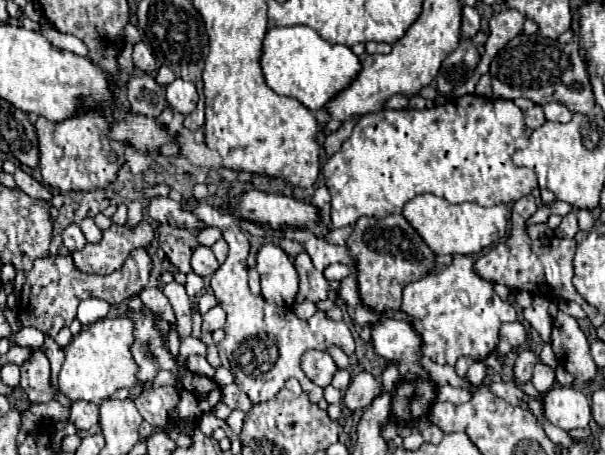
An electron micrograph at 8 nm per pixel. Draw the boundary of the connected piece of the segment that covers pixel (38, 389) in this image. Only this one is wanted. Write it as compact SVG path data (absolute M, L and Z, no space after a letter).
M36 351L24 365L22 365L22 379L20 387L26 391L32 403L46 403L58 399L62 405L70 405L72 401L66 399L60 391L54 391L50 383L50 361L42 351Z

